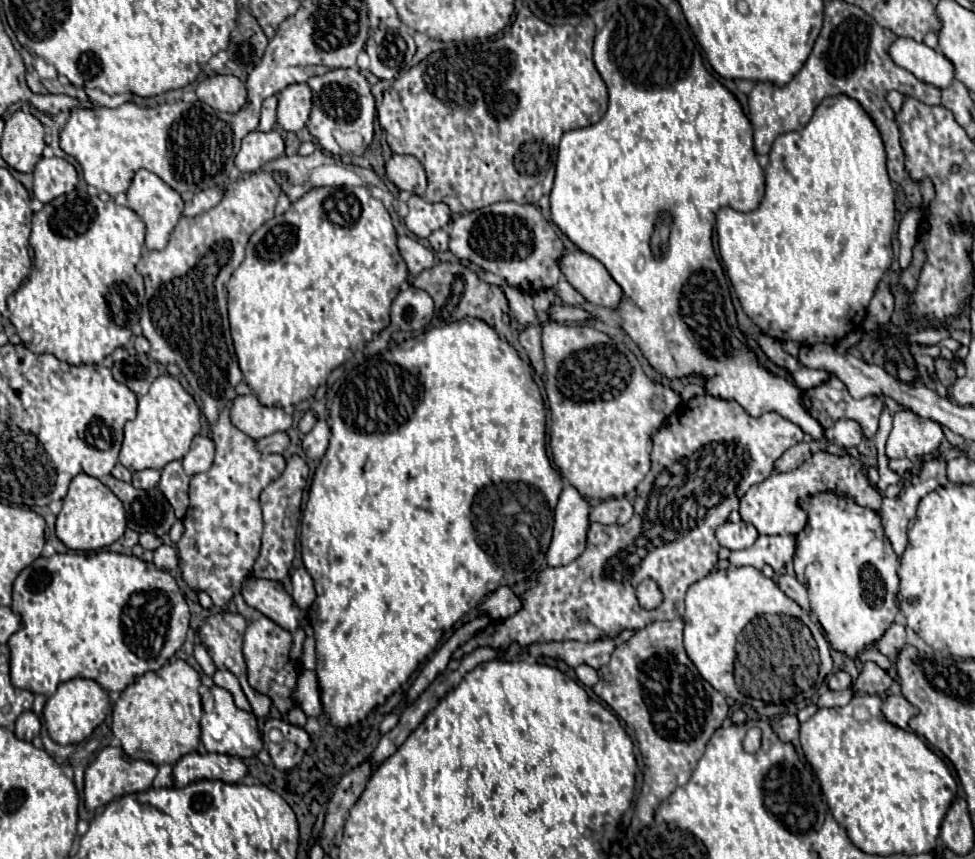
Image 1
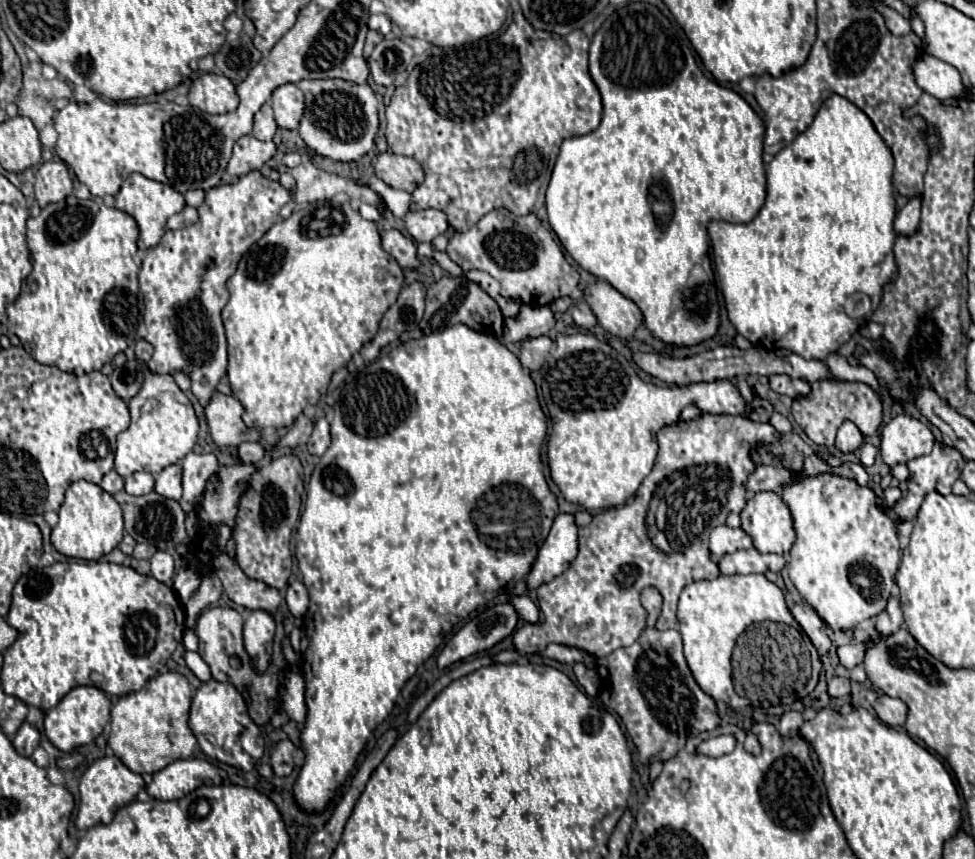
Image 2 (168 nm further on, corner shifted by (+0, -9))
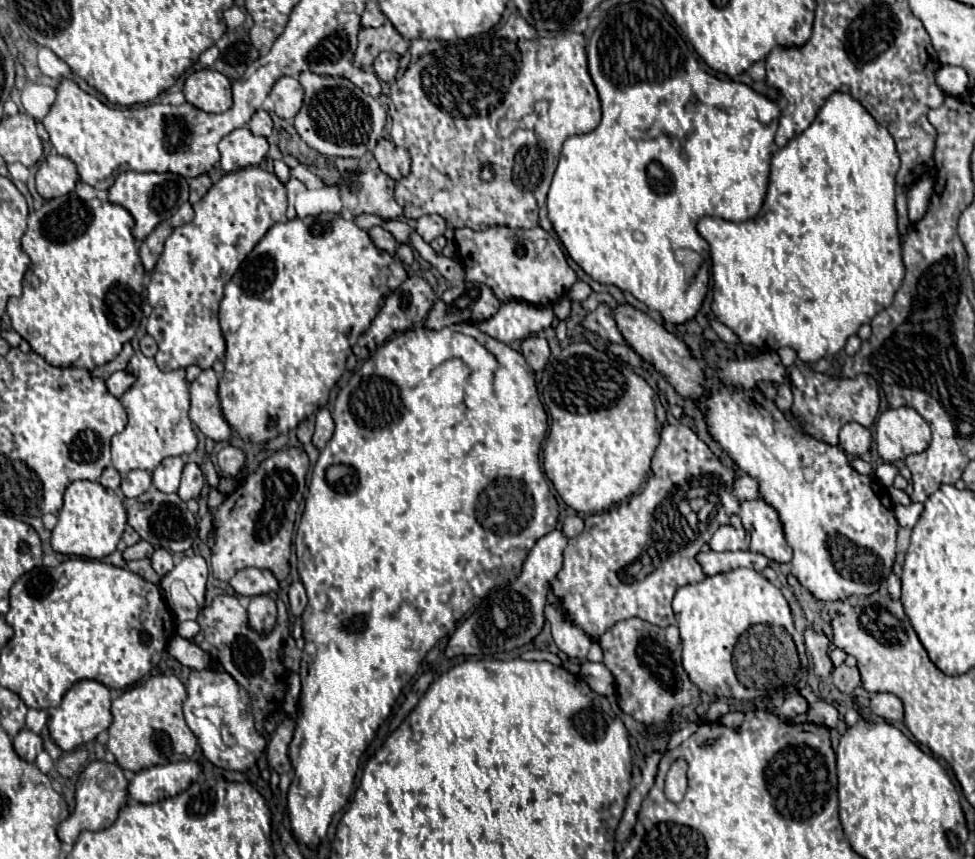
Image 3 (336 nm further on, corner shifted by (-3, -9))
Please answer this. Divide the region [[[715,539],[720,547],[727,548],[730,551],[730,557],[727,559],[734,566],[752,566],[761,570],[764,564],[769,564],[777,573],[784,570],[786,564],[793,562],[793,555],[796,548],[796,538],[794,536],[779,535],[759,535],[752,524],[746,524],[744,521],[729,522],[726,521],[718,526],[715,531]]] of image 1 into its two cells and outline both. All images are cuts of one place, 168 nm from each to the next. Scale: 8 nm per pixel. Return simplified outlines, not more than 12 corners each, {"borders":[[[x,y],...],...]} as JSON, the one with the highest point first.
{"borders":[[[726,521],[715,539],[720,547],[744,550],[754,544],[759,532],[744,521]],[[758,535],[749,548],[730,551],[737,567],[780,573],[793,562],[794,536]]]}

